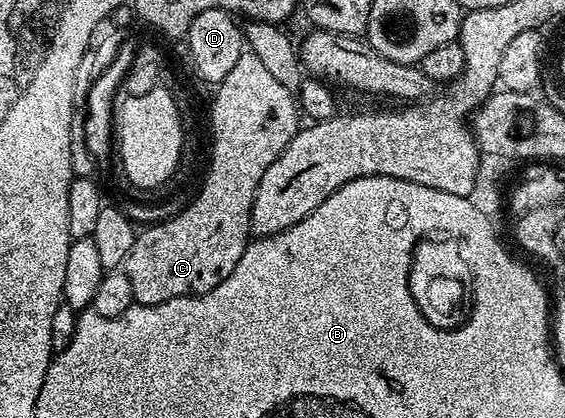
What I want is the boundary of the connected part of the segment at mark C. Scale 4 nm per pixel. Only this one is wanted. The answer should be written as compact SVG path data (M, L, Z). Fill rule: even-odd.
M244 50L241 58L237 58L237 66L233 66L233 70L225 74L214 92L209 104L211 165L207 168L207 177L204 178L199 193L195 197L192 195L175 216L144 227L136 235L133 250L129 250L123 263L121 271L133 285L137 304L160 304L178 296L200 296L213 290L218 284L225 282L229 274L233 274L233 270L241 262L241 254L245 254L253 236L251 211L261 174L265 174L265 170L273 166L273 162L300 130L301 113L296 93L281 86L264 67L261 59L250 50Z

